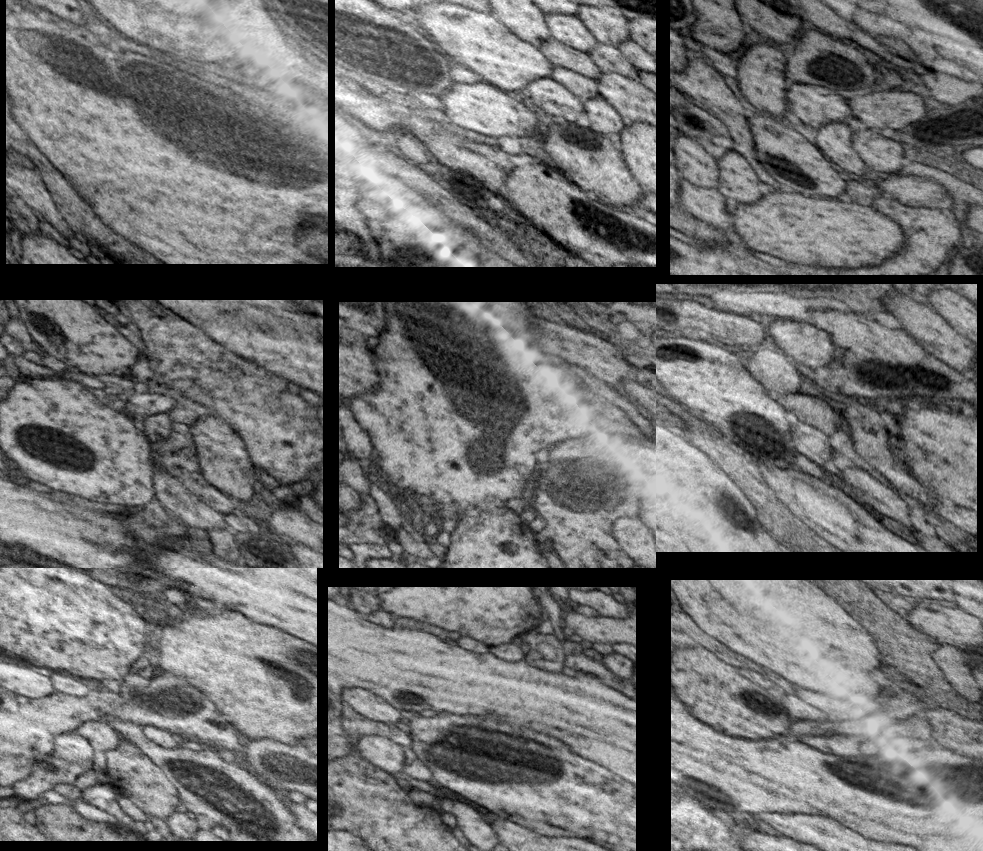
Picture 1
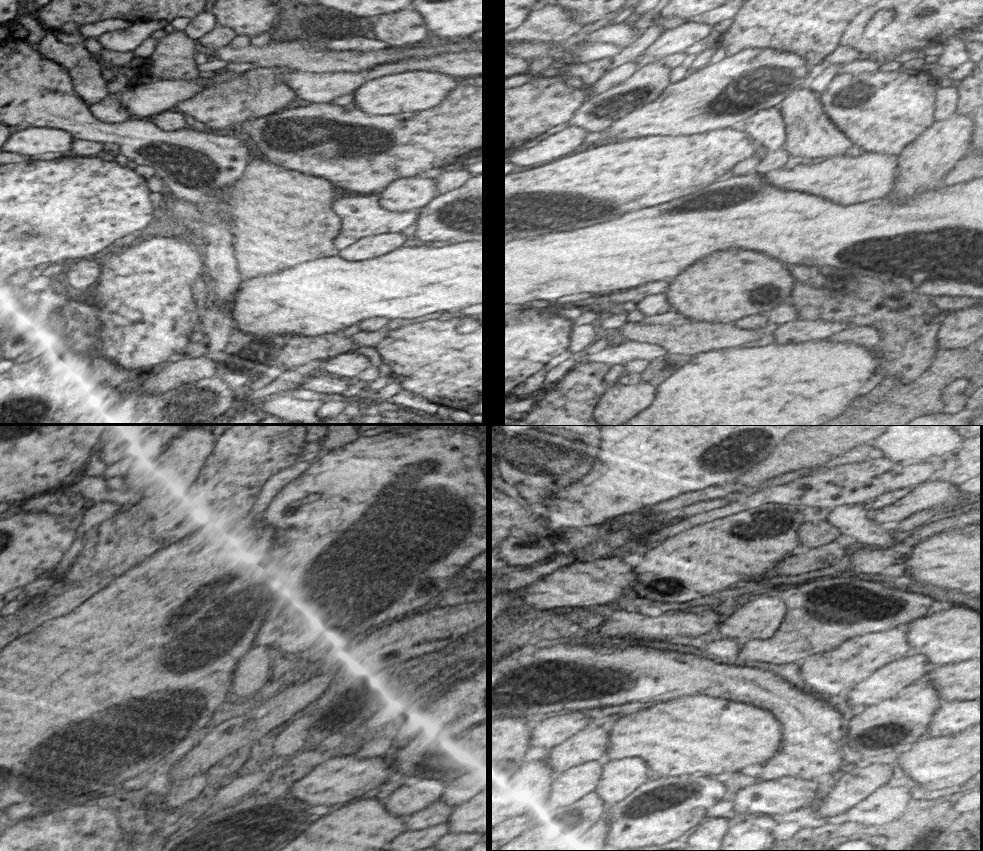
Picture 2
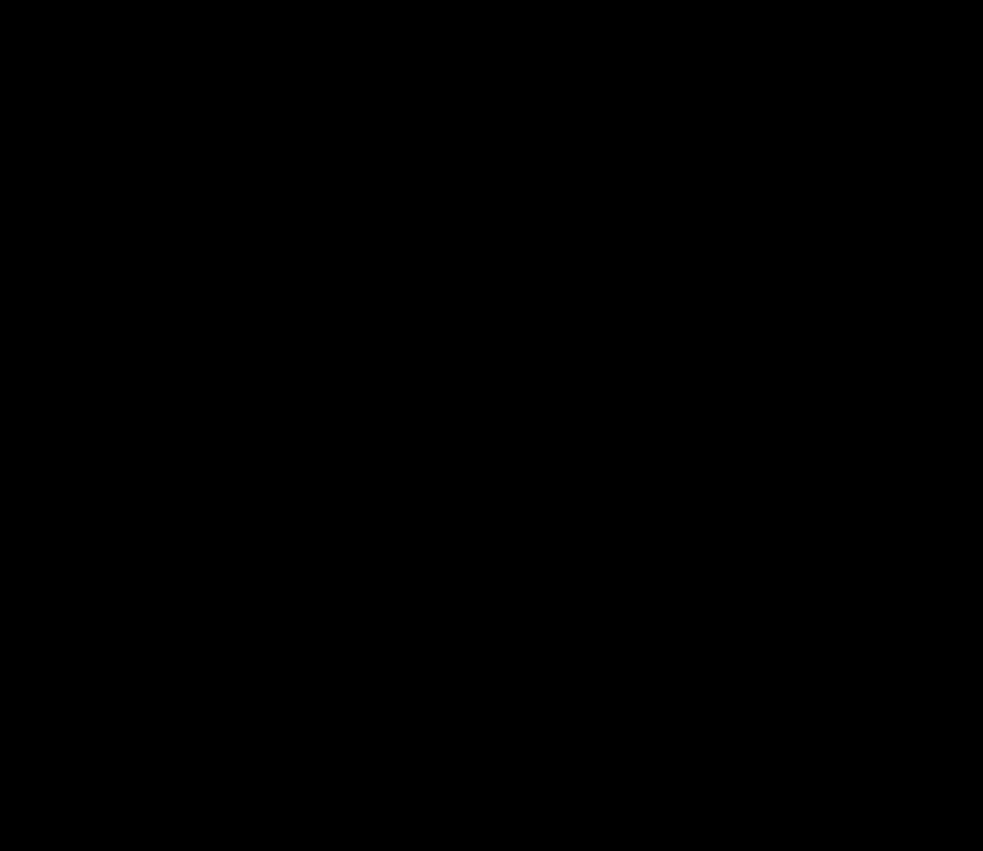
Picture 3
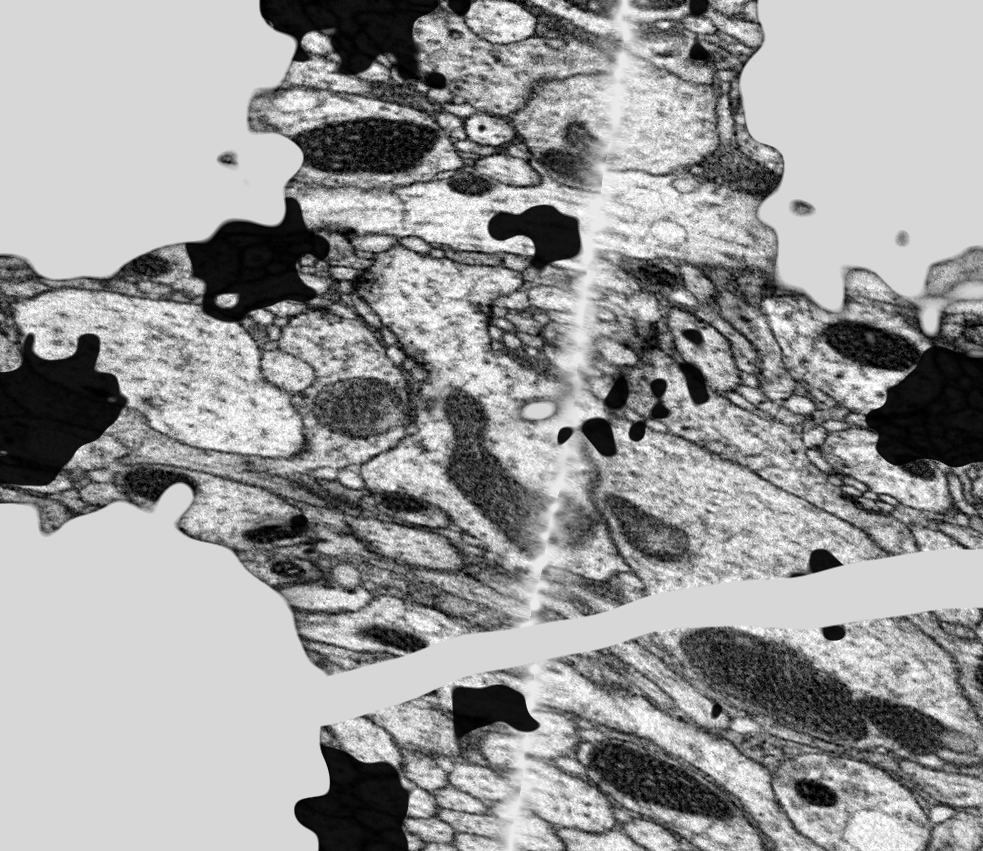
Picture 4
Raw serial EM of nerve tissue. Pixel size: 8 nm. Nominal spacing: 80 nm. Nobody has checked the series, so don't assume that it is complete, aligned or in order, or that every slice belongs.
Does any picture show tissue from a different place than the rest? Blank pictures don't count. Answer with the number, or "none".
none

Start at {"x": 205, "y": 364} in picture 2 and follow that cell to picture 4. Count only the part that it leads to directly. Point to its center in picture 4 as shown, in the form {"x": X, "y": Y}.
{"x": 776, "y": 381}

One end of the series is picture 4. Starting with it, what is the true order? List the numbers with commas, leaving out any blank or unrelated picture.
4, 1, 2

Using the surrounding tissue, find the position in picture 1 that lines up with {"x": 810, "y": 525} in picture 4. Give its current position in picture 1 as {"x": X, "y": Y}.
{"x": 164, "y": 237}

